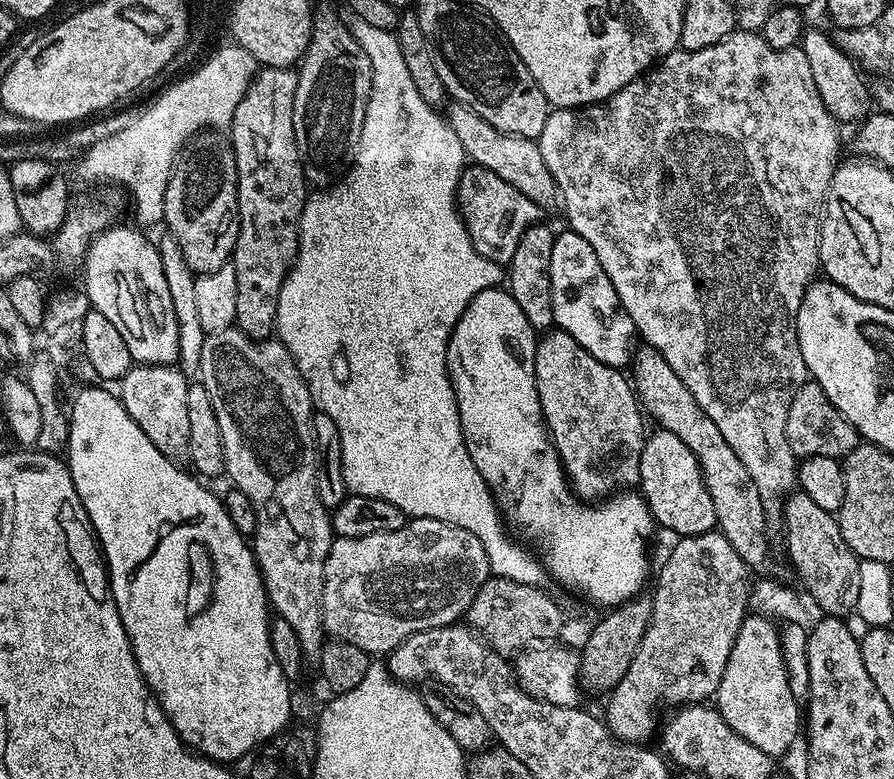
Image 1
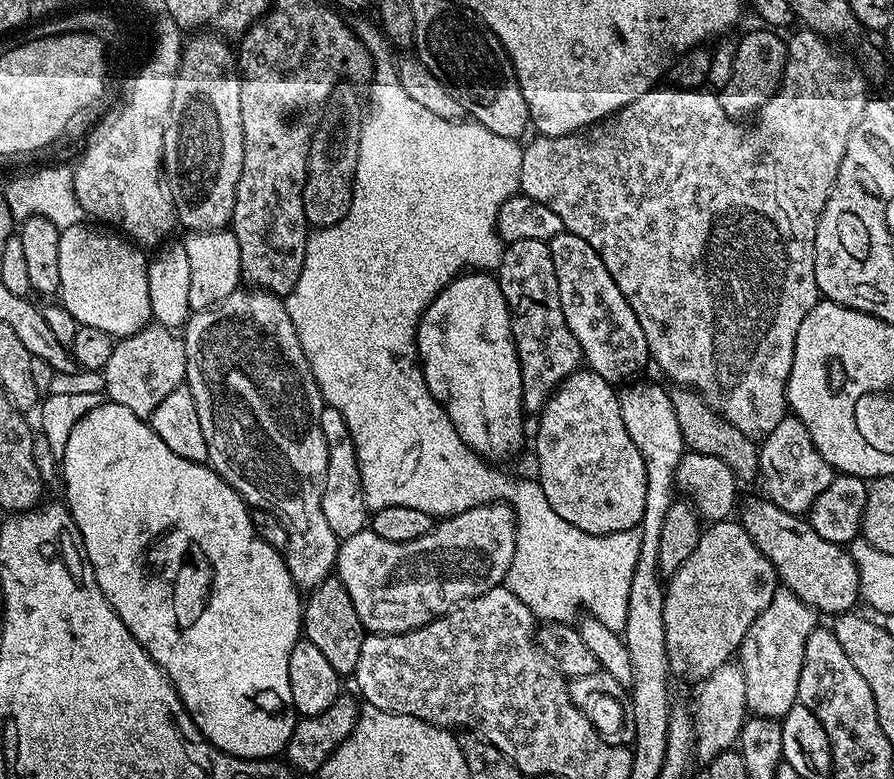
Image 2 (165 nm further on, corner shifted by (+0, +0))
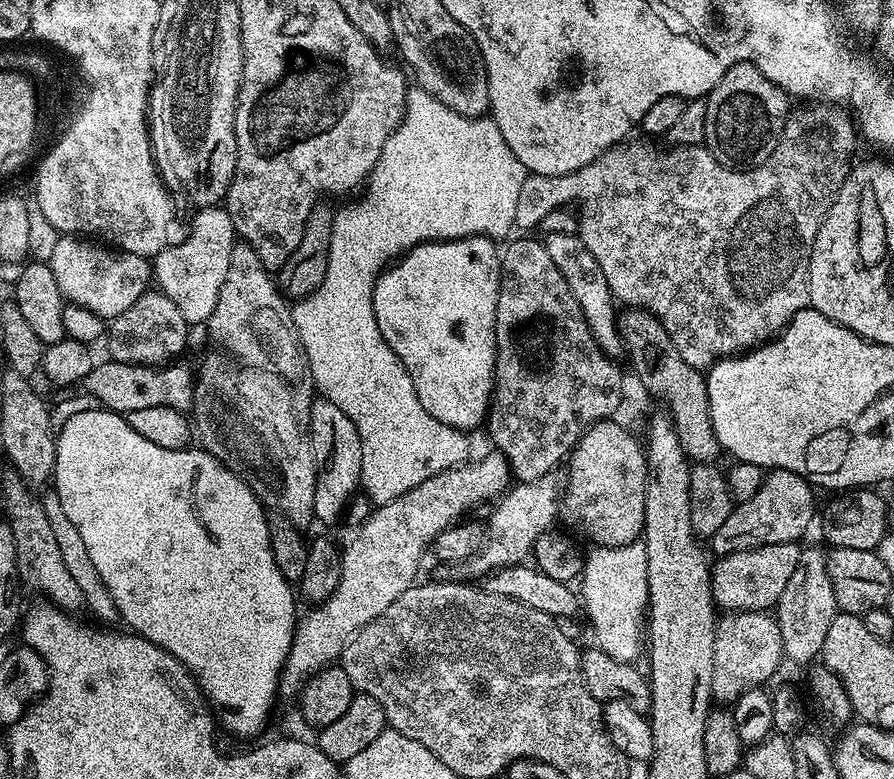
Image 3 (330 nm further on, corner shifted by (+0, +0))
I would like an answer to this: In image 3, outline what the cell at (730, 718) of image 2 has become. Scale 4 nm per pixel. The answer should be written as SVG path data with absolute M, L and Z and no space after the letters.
M764 610L761 612L730 612L721 615L716 621L716 633L714 634L713 697L720 702L735 702L747 688L767 685L767 680L779 670L780 660L784 659L782 636L776 625L775 615Z

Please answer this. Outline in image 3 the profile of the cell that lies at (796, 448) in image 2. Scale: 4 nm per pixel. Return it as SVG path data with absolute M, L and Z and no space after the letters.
M782 468L771 469L754 498L739 501L733 507L730 518L726 518L726 522L722 522L722 526L718 526L716 533L711 536L710 544L716 551L715 555L722 557L738 550L799 541L804 527L812 520L812 492L813 485L797 472Z

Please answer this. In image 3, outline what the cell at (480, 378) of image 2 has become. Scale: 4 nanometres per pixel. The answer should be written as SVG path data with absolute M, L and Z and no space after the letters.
M467 236L457 240L432 240L429 244L419 244L407 249L404 255L387 265L384 271L376 277L376 285L372 287L372 305L374 318L378 322L378 330L384 341L394 350L394 354L402 362L406 374L414 382L414 390L418 394L418 402L422 402L422 410L438 422L451 428L469 430L485 423L492 402L492 382L496 378L496 303L500 289L500 257L501 249L496 249L497 241L490 236Z

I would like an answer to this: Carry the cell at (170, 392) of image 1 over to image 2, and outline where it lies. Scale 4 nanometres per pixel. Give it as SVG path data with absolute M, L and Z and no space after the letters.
M149 322L134 334L121 336L112 345L110 362L102 370L107 399L118 406L126 406L136 416L151 417L158 405L178 385L185 383L186 350L183 339L173 329Z

